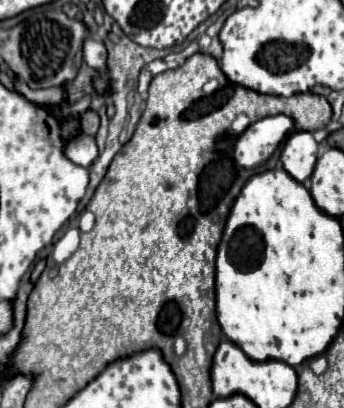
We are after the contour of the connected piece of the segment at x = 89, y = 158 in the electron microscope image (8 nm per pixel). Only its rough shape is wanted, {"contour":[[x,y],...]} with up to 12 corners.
{"contour":[[81,133],[67,143],[65,155],[91,167],[99,155],[95,137]]}

